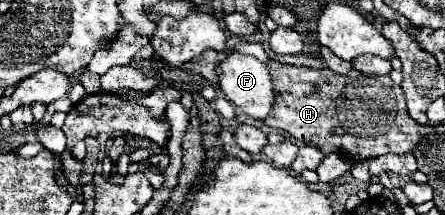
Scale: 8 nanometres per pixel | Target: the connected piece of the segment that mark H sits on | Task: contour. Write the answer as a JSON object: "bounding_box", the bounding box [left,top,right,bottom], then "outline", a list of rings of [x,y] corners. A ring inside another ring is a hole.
{"bounding_box":[263,59,426,163],"outline":[[[275,59],[267,63],[273,87],[277,87],[277,103],[273,115],[263,119],[267,127],[281,129],[291,137],[319,147],[323,155],[343,155],[347,161],[359,163],[387,153],[409,153],[417,147],[426,125],[419,125],[407,113],[403,91],[389,75],[365,75],[351,69],[345,75],[327,69],[311,69],[283,65]]]}

